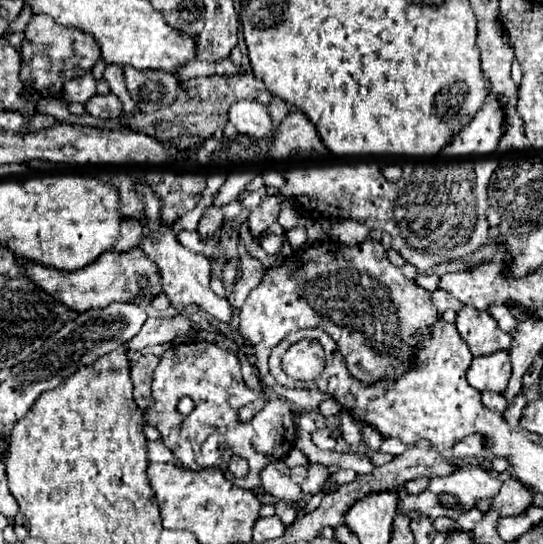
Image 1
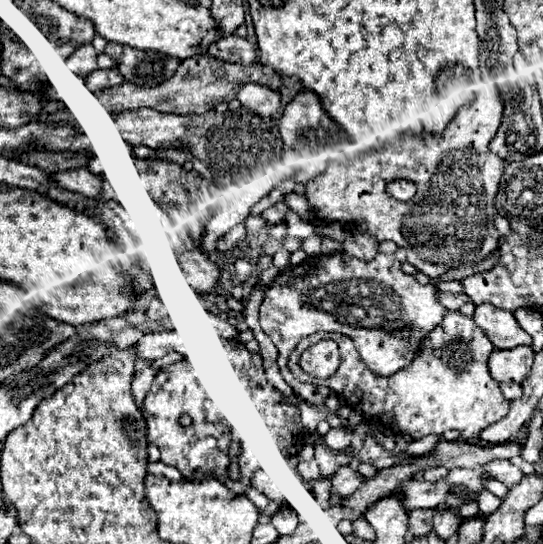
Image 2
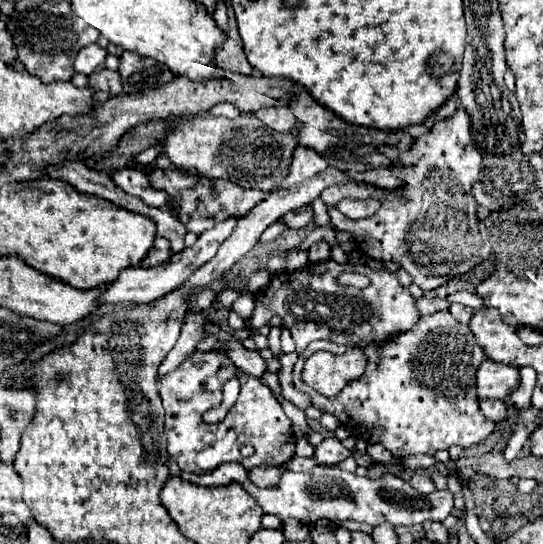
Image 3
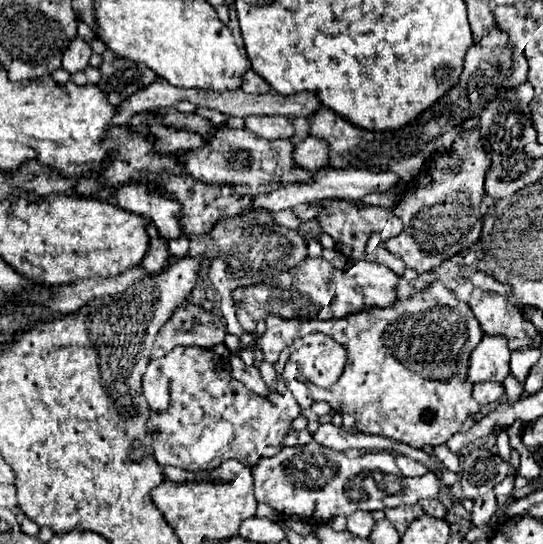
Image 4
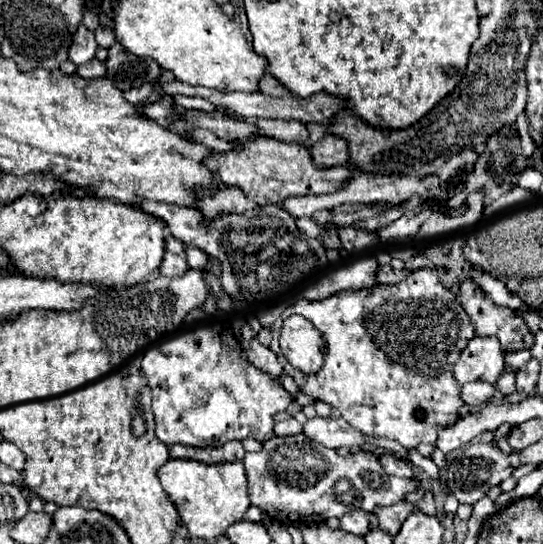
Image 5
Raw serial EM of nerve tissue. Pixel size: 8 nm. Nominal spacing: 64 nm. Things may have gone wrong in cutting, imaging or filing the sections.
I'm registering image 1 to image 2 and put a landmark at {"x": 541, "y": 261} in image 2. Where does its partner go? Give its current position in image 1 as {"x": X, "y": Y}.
{"x": 529, "y": 253}

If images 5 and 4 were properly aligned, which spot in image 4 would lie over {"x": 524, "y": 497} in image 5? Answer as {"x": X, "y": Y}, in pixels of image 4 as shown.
{"x": 532, "y": 495}

